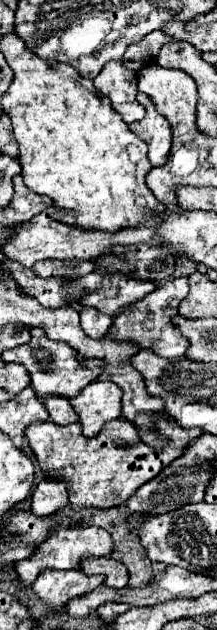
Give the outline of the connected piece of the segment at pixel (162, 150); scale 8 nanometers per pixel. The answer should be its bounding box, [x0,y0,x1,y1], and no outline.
[130,93,172,167]

